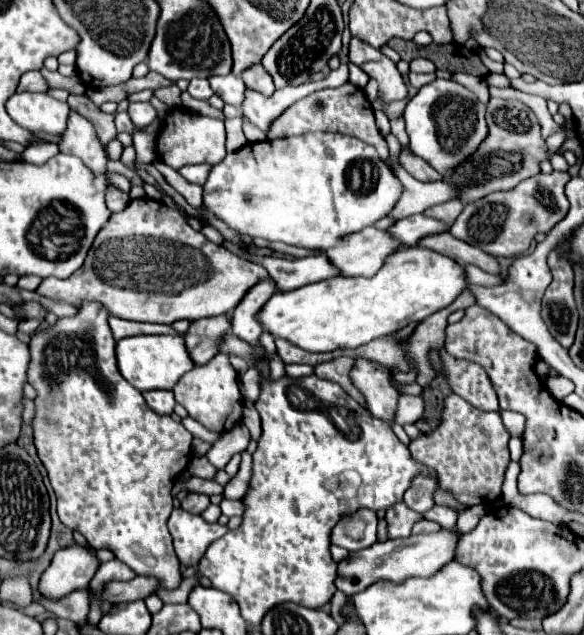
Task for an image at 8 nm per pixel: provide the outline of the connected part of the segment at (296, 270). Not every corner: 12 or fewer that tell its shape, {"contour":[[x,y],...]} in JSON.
{"contour":[[223,246],[263,264],[281,292],[339,276],[325,254],[285,260],[251,255]]}

